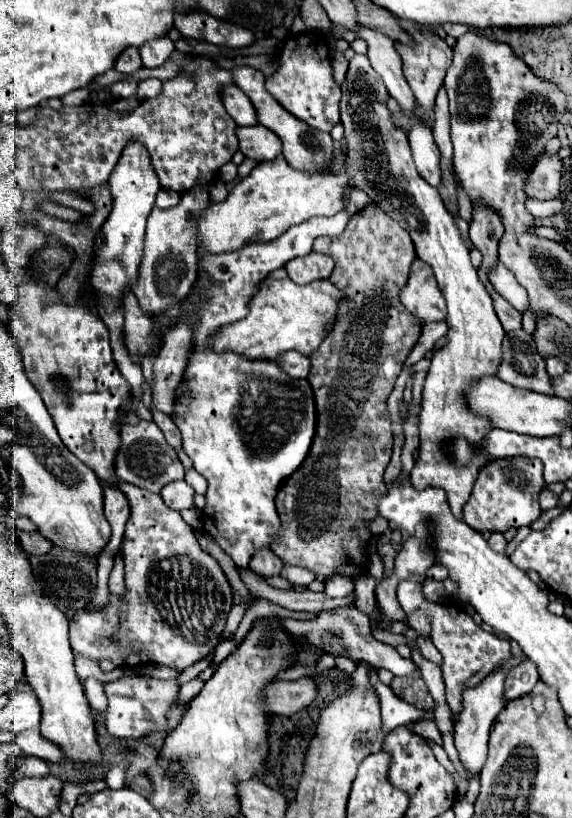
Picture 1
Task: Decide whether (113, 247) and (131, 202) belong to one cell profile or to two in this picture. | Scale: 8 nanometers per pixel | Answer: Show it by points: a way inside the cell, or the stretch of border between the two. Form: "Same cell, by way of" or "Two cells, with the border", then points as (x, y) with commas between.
Same cell, by way of (116, 236)

